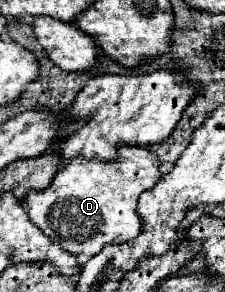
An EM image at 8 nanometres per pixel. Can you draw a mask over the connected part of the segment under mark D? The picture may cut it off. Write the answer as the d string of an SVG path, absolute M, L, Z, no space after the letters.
M123 144L117 162L95 158L71 160L55 174L49 188L27 194L27 214L55 244L75 256L91 258L99 254L105 244L119 244L139 236L143 230L143 220L137 214L139 194L153 188L161 176L161 160L155 152Z

